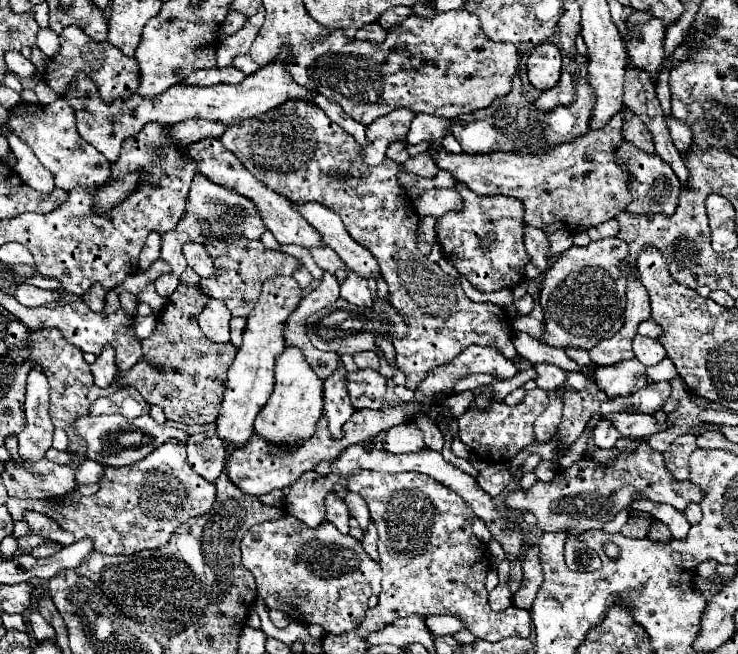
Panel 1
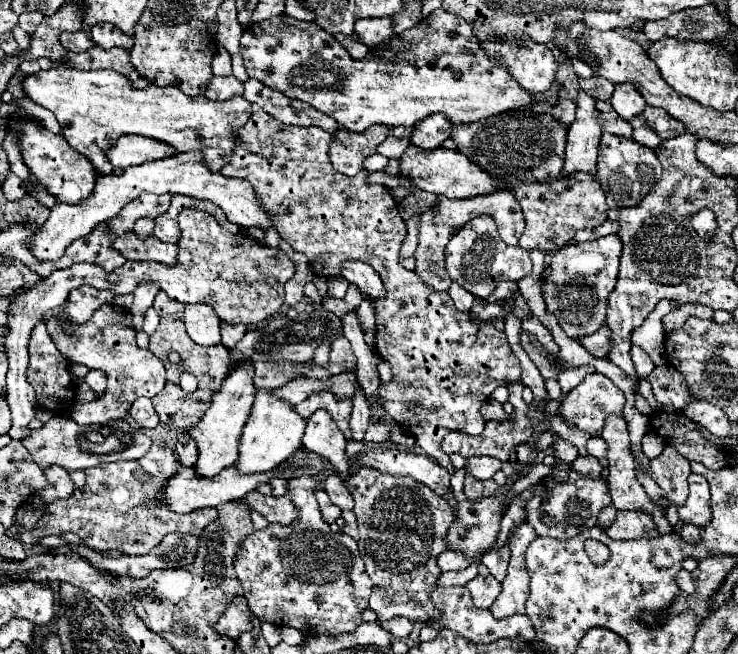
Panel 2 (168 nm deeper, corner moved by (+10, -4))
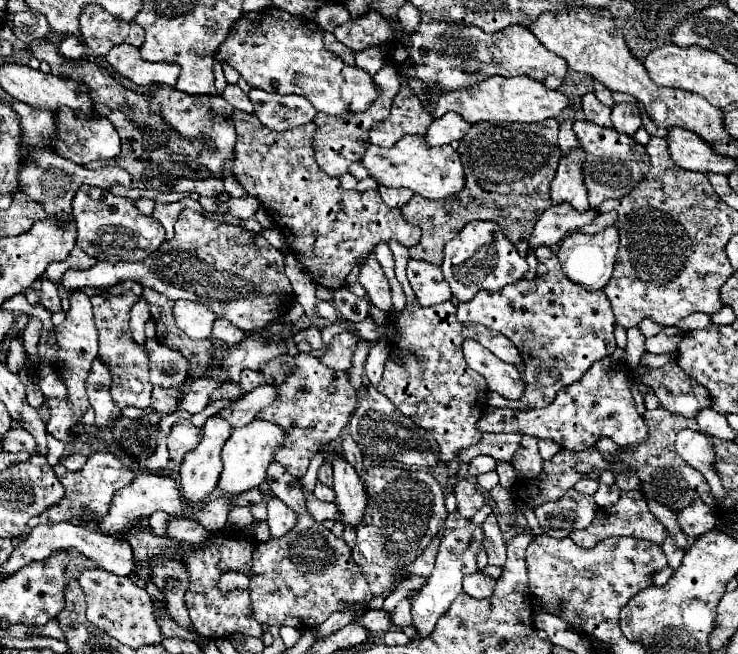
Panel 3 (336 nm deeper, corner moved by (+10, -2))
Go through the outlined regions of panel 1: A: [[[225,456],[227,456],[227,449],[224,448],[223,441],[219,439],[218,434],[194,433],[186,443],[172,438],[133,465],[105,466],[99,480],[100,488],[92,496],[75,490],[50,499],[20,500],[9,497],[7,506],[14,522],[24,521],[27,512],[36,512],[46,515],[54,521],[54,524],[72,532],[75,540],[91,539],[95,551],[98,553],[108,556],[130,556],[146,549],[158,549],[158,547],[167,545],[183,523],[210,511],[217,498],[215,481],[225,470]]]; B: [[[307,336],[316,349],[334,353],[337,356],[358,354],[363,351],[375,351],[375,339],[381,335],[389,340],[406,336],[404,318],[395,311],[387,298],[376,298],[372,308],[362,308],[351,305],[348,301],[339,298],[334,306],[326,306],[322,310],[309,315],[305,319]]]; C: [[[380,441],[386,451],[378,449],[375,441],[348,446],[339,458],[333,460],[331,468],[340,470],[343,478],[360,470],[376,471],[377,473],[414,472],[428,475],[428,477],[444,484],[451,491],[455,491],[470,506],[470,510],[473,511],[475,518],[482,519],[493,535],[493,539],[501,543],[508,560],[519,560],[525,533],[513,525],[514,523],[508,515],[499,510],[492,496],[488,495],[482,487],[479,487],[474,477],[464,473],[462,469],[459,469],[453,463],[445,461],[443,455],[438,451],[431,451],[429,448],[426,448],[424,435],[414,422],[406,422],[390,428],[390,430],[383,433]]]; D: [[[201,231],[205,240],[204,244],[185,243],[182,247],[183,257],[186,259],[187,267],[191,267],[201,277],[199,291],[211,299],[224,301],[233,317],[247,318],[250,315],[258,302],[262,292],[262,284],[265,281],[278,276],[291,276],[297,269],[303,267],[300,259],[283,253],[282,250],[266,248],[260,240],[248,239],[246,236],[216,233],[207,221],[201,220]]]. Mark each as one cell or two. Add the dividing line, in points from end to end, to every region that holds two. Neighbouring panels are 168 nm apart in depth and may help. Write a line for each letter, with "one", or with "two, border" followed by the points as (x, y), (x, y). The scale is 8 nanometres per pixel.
A: two, border (185, 443), (188, 464), (203, 478), (214, 483)
B: one
C: two, border (425, 447), (411, 452), (386, 451)
D: two, border (203, 244), (203, 248), (212, 261), (214, 272), (212, 276), (201, 278)

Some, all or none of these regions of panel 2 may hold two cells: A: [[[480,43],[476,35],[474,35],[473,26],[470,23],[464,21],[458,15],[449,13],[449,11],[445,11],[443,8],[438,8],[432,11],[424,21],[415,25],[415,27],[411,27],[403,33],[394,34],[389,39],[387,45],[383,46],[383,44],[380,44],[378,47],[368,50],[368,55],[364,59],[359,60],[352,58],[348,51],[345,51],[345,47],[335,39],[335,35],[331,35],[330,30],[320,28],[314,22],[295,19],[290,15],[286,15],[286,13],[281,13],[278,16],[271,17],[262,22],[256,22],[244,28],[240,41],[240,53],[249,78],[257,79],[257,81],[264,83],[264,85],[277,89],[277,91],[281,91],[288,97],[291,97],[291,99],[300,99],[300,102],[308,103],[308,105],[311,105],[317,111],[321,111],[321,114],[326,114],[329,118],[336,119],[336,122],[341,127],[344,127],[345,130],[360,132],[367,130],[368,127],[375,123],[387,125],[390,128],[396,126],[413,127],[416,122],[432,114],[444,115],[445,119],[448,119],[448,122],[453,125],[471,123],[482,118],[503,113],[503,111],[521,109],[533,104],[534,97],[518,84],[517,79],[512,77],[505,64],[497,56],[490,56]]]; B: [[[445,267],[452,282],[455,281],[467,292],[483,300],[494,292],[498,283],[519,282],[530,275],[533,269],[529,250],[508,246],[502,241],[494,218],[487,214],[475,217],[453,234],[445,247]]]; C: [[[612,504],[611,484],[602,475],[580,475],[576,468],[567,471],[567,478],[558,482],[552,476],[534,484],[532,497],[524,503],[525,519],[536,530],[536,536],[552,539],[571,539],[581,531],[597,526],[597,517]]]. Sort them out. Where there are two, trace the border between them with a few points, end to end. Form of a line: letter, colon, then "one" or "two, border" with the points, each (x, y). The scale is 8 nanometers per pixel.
A: one
B: one
C: one

